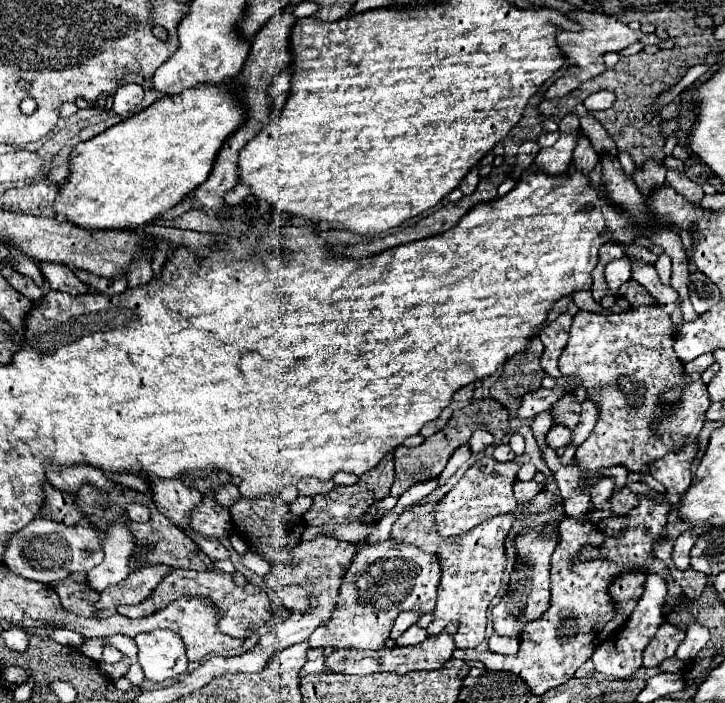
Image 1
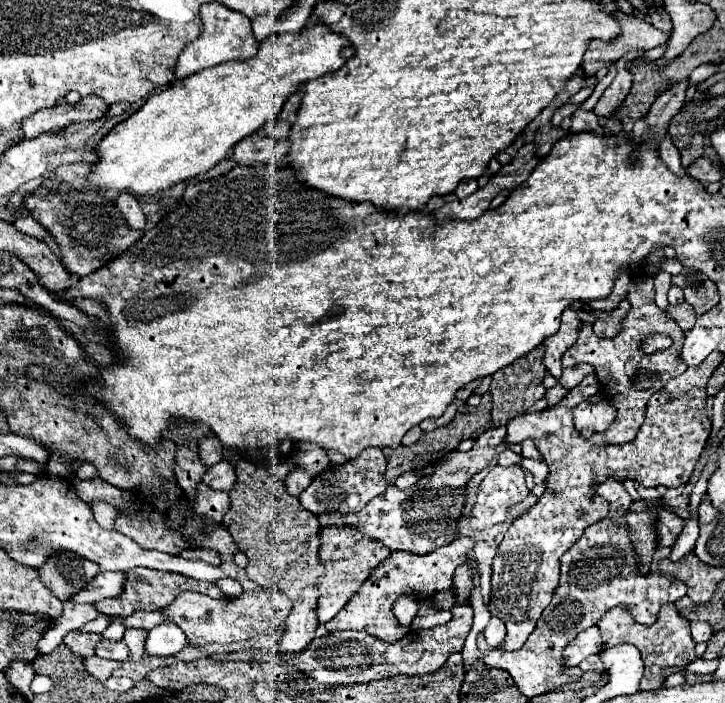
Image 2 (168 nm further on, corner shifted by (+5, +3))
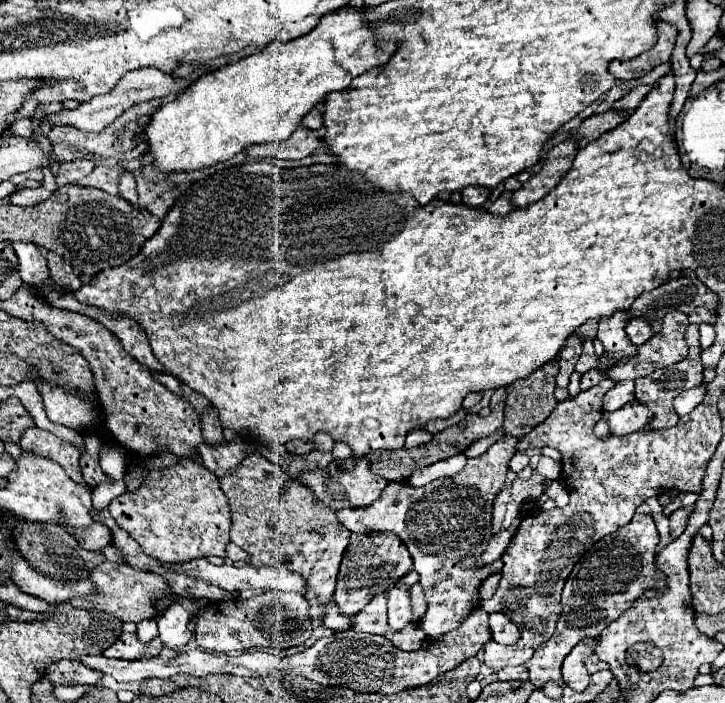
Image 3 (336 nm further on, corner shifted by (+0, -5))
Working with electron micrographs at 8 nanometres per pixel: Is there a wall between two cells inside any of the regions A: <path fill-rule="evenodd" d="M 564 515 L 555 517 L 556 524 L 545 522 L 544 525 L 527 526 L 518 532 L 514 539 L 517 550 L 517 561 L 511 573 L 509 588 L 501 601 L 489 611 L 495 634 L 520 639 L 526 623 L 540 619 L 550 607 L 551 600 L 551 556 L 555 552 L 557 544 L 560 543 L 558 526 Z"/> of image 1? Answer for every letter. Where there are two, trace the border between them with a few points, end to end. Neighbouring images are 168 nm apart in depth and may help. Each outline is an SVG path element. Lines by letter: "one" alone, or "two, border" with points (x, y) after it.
A: one

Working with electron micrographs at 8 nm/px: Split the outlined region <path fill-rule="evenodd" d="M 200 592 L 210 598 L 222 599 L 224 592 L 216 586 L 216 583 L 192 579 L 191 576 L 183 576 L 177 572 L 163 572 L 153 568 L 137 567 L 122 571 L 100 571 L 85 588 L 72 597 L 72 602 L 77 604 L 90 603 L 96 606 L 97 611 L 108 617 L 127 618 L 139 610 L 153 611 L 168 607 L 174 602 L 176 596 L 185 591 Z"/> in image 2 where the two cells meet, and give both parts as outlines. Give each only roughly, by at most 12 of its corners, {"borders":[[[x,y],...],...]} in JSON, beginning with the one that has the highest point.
{"borders":[[[137,567],[117,598],[94,604],[108,617],[168,607],[185,591],[222,599],[216,583]],[[100,571],[72,597],[77,604],[94,605],[117,598],[128,575]]]}

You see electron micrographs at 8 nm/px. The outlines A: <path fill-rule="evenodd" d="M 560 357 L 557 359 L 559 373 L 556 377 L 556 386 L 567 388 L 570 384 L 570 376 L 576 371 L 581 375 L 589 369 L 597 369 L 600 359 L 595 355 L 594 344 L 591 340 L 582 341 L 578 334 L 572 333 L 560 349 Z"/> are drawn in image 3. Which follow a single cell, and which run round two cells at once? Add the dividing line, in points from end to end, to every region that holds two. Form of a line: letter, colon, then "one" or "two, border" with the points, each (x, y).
A: two, border (582, 341), (581, 351), (574, 366), (575, 370)

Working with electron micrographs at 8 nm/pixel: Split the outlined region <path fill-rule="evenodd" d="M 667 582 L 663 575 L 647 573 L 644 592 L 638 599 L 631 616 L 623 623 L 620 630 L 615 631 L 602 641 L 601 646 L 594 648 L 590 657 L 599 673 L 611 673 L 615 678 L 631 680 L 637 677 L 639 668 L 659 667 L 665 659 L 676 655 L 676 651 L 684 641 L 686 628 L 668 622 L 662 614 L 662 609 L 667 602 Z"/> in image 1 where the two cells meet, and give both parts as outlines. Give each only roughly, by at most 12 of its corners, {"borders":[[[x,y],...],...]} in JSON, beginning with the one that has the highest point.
{"borders":[[[647,573],[629,619],[594,648],[599,673],[637,677],[651,637],[666,621],[663,575]],[[664,621],[649,640],[642,667],[676,655],[686,628]]]}

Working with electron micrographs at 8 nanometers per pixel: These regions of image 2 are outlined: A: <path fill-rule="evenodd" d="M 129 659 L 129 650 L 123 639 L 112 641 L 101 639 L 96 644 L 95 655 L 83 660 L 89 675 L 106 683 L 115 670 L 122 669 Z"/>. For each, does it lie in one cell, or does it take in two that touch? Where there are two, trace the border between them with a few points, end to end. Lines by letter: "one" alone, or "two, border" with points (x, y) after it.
A: two, border (94, 655), (110, 659), (125, 662)

